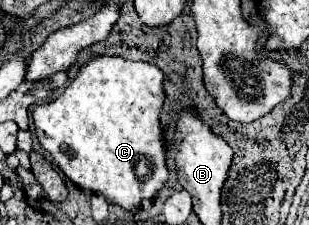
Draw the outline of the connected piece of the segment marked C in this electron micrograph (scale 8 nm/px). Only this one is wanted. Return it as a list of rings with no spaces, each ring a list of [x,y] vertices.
[[[91,55],[77,71],[75,79],[69,83],[69,87],[63,91],[61,97],[57,97],[51,103],[43,103],[39,107],[33,109],[33,121],[35,121],[35,133],[39,137],[41,147],[51,155],[51,159],[55,161],[55,165],[83,191],[87,193],[101,193],[107,201],[121,205],[123,209],[137,209],[141,205],[143,199],[153,199],[159,189],[165,185],[167,181],[167,167],[165,167],[165,145],[163,145],[163,135],[161,135],[161,123],[159,123],[159,111],[161,105],[165,101],[165,93],[163,93],[163,71],[151,63],[143,63],[143,61],[129,61],[123,57],[109,57],[109,55]]]

